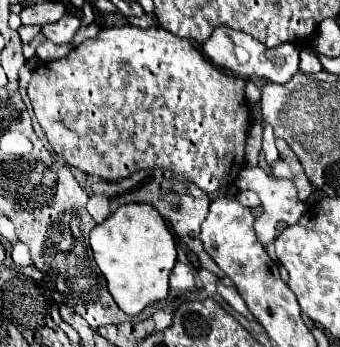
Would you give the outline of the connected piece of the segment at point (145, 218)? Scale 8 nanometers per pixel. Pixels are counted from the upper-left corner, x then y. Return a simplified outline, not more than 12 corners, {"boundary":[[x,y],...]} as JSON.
{"boundary":[[118,207],[90,247],[124,313],[166,299],[176,243],[154,207]]}

